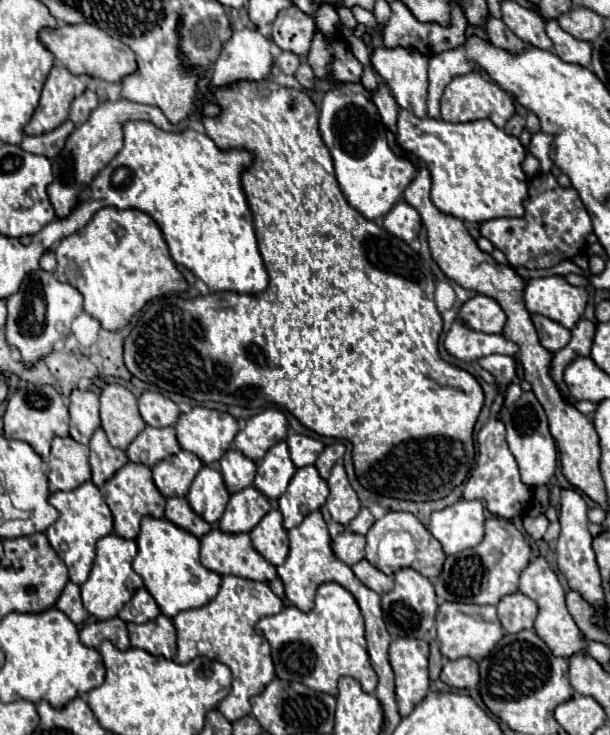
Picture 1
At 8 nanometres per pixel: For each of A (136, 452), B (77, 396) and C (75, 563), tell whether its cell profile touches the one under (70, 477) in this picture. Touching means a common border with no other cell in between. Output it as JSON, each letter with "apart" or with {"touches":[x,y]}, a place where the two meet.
{"A":"apart","B":{"touches":[78,441]},"C":{"touches":[71,489]}}

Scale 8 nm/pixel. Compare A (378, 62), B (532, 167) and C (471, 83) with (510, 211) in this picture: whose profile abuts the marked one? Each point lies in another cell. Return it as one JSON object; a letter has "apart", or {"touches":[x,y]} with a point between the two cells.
{"A":{"touches":[413,113]},"B":{"touches":[522,166]},"C":{"touches":[472,120]}}

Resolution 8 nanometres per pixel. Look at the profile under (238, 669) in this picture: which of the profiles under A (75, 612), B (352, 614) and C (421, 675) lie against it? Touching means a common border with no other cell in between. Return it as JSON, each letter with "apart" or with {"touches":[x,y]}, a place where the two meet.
{"A":"apart","B":{"touches":[266,638]},"C":"apart"}

